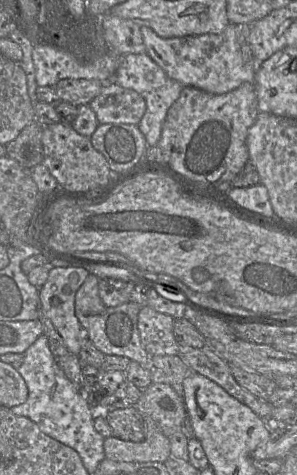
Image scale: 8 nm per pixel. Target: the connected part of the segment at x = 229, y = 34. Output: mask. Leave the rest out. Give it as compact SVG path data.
M229 23L218 34L163 38L151 28L142 26L140 31L147 54L167 74L168 77L180 82L183 86L192 86L211 94L230 92L244 82L254 82L257 62L244 61L239 47L236 24Z

